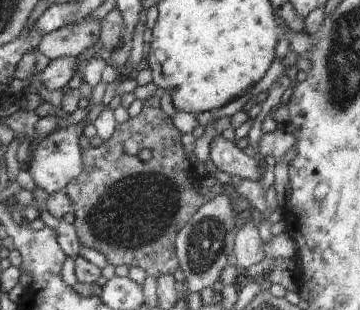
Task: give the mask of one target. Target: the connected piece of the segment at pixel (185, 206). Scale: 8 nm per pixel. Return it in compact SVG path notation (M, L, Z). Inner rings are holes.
M152 96L143 102L143 110L137 117L119 123L114 135L99 147L81 148L83 171L62 191L73 205L75 227L80 243L103 253L113 266L141 267L147 276L159 278L173 274L178 268L175 241L177 233L207 201L224 193L219 180L212 177L196 177L192 174L189 157L181 142L182 133L172 123L171 117L161 109L159 97ZM149 149L152 157L145 162L139 158L142 150Z

